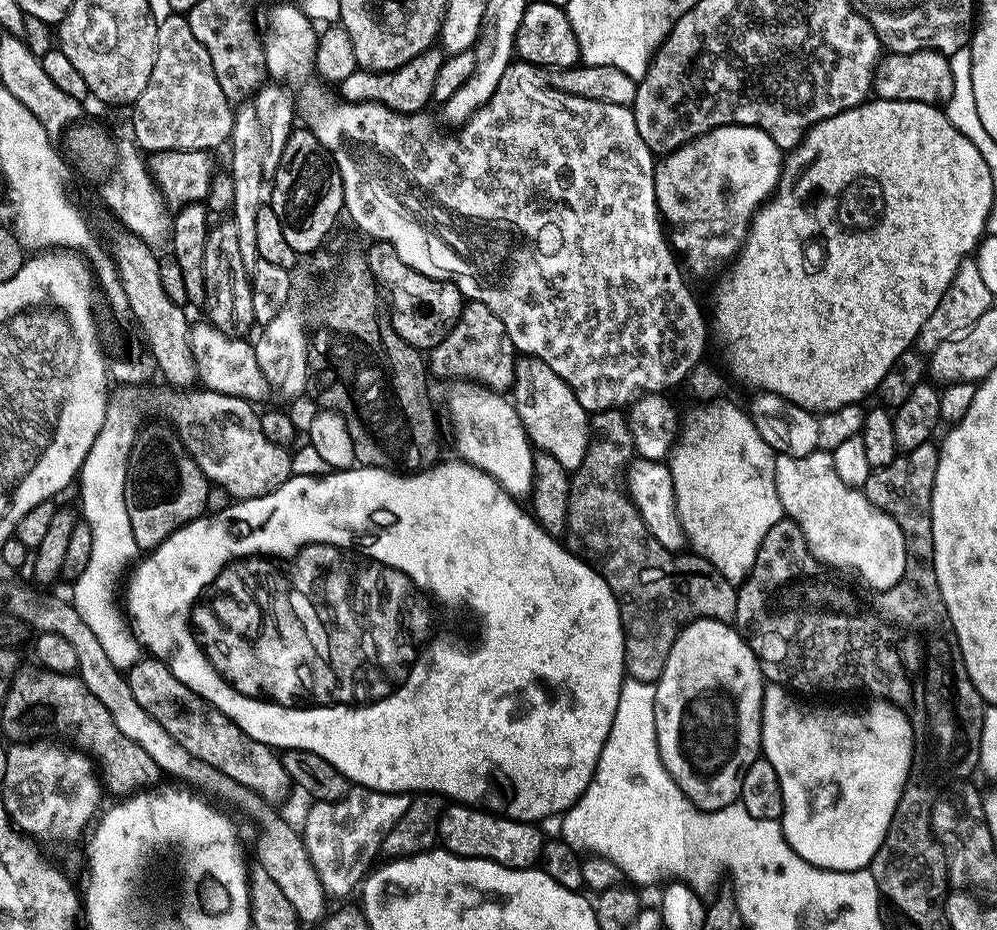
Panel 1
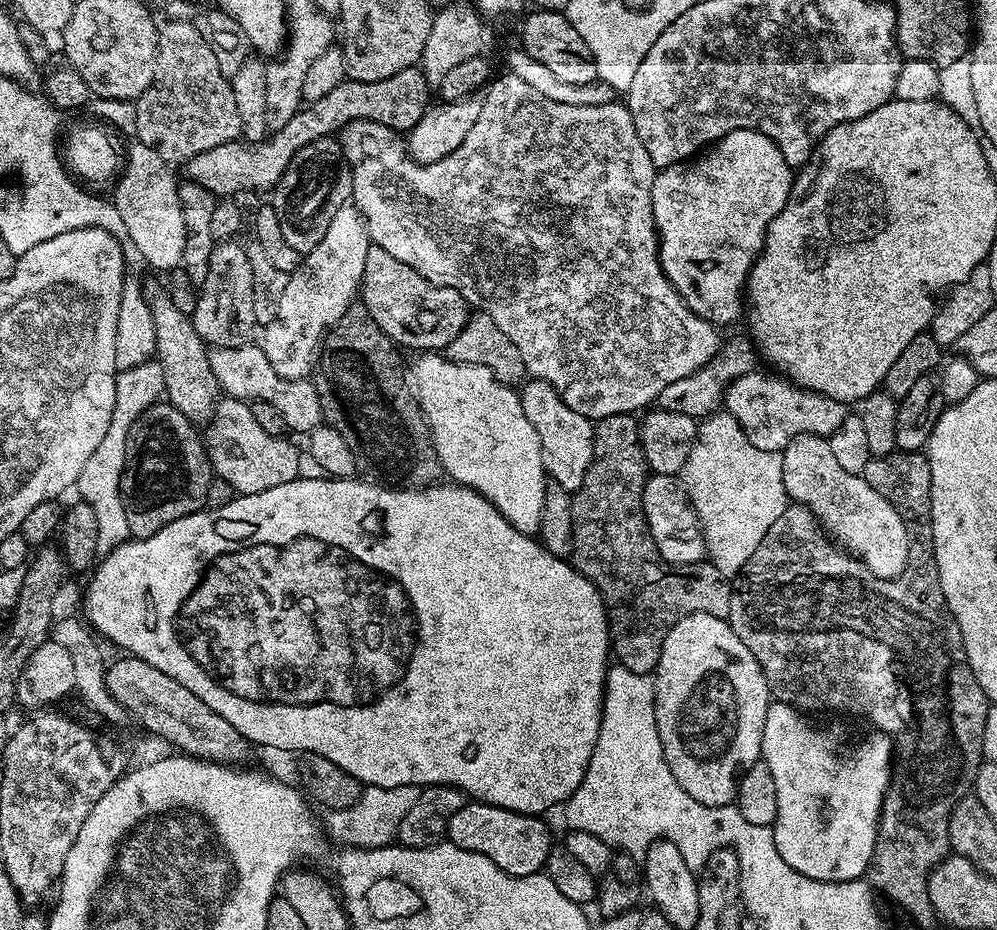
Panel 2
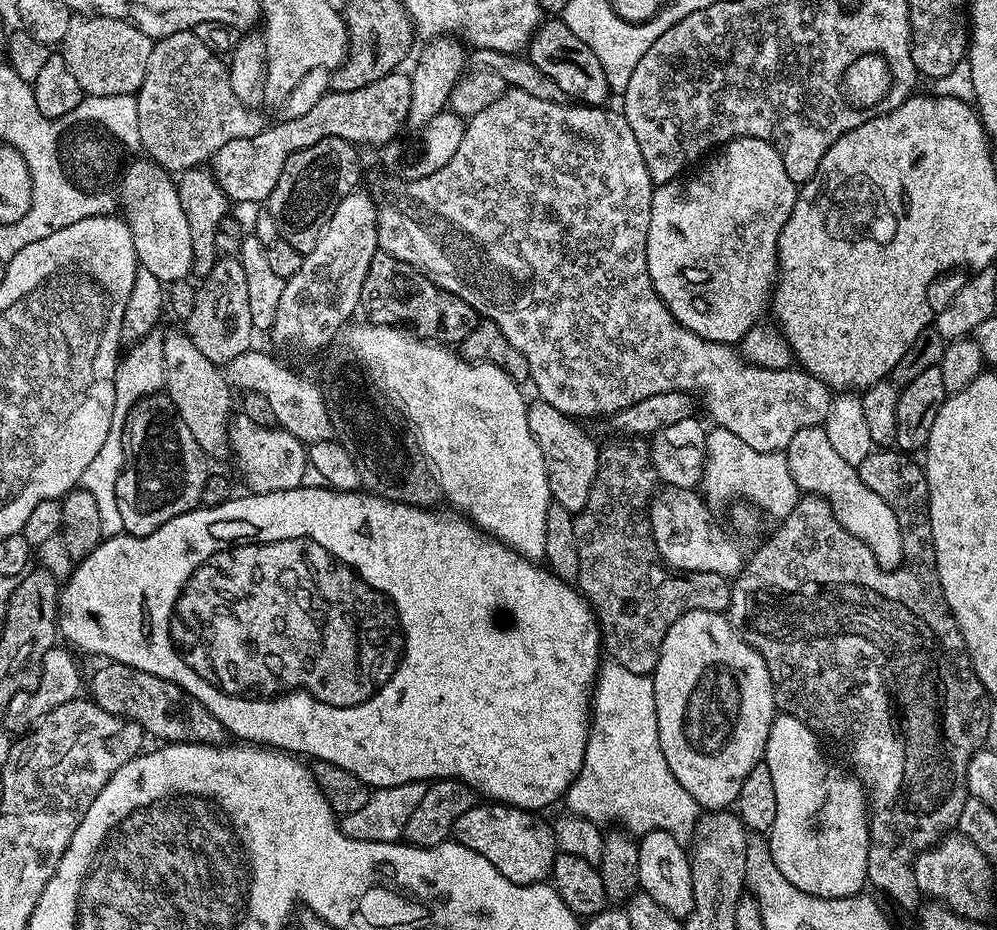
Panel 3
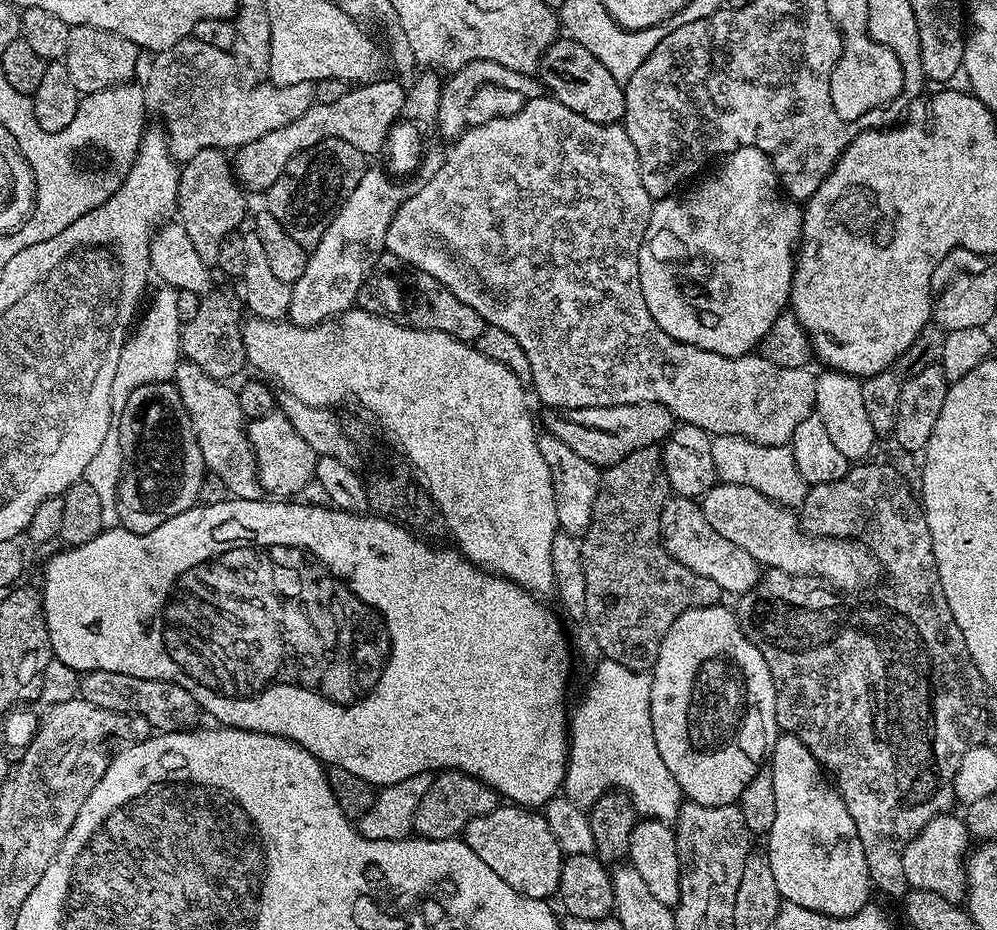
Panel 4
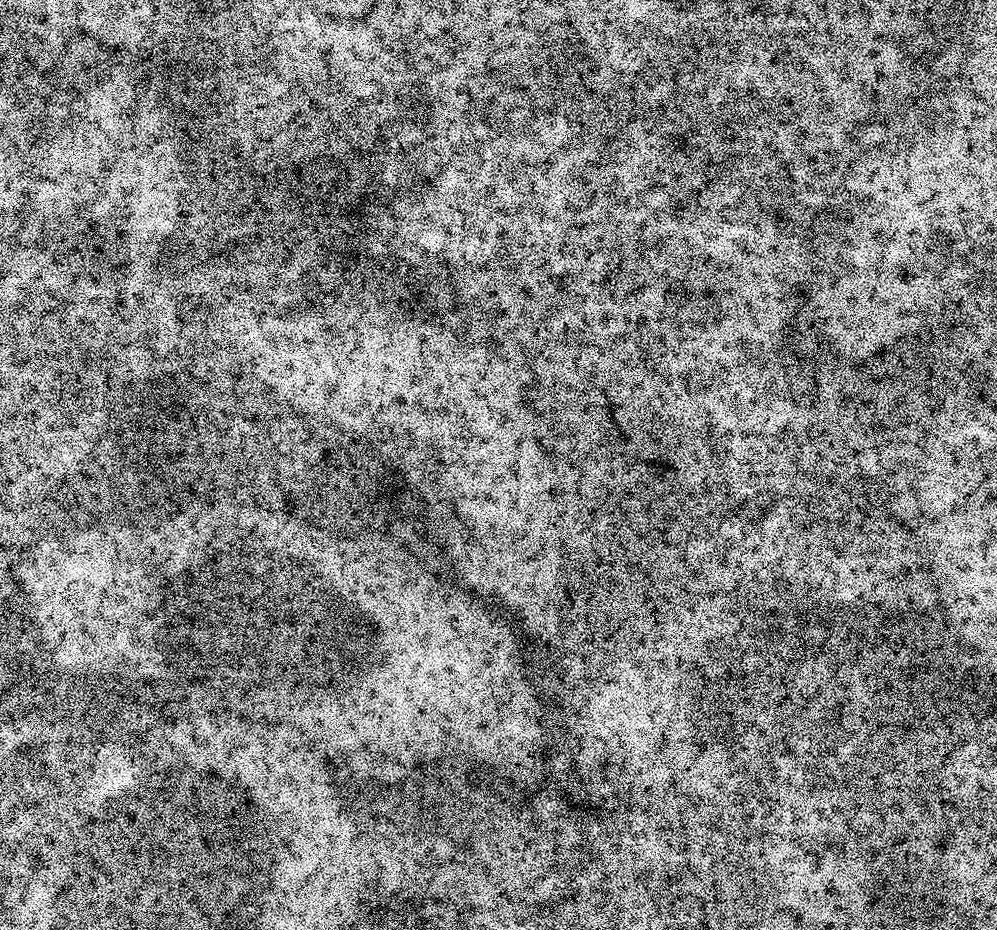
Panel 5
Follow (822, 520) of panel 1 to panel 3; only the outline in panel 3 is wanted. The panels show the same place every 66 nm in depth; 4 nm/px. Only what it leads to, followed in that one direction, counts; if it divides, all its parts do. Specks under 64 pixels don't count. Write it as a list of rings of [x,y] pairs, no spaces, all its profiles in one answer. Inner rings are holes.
[[[823,426],[798,430],[786,449],[790,474],[801,493],[820,496],[834,510],[838,522],[854,540],[870,546],[876,563],[895,570],[904,563],[904,534],[901,517],[890,504],[874,494],[860,478],[857,465],[846,462],[826,438]]]

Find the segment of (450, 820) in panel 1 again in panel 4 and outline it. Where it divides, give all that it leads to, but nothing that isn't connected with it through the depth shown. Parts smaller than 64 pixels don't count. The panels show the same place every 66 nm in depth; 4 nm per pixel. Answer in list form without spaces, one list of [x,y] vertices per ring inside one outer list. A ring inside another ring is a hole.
[[[498,806],[490,814],[474,818],[464,827],[462,838],[506,882],[514,886],[520,896],[535,900],[548,900],[560,891],[560,871],[564,856],[546,818],[536,810],[519,806]]]

